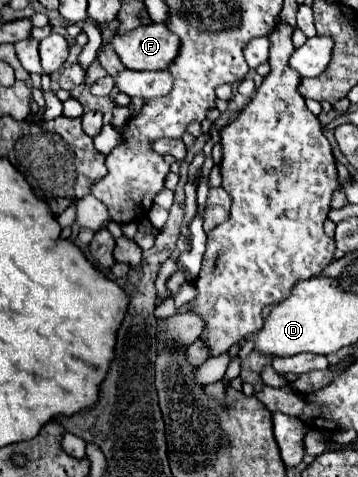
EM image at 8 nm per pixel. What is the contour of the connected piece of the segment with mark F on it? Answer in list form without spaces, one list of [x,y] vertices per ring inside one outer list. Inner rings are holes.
[[[142,24],[126,34],[116,32],[110,44],[130,70],[166,70],[178,54],[178,36],[164,24]]]

